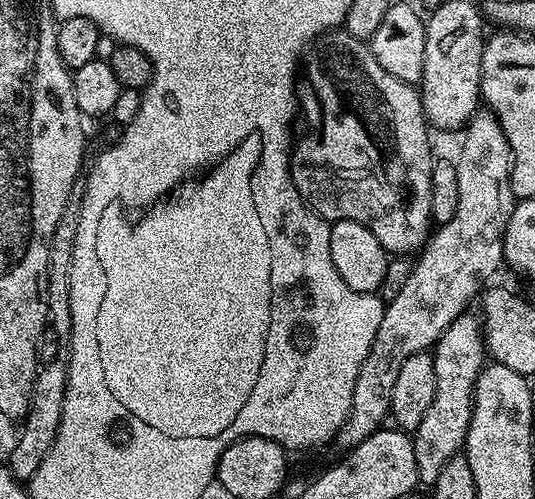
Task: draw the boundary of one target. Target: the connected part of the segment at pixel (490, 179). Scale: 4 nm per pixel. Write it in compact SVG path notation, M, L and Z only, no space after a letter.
M480 109L471 116L463 135L463 148L459 151L459 159L454 160L457 169L457 213L453 213L453 221L440 223L432 230L423 250L418 252L414 267L408 280L401 286L401 293L388 302L383 308L381 325L377 328L377 337L373 337L373 345L369 349L369 357L361 365L361 373L357 373L357 385L353 385L353 405L347 415L347 422L339 429L337 443L343 449L361 445L365 437L369 437L388 422L393 401L393 381L397 381L397 372L407 358L413 353L434 348L435 342L449 329L449 325L458 315L468 310L467 302L484 290L485 284L495 275L498 267L504 266L503 238L509 225L509 217L517 202L511 191L511 146L492 111Z

